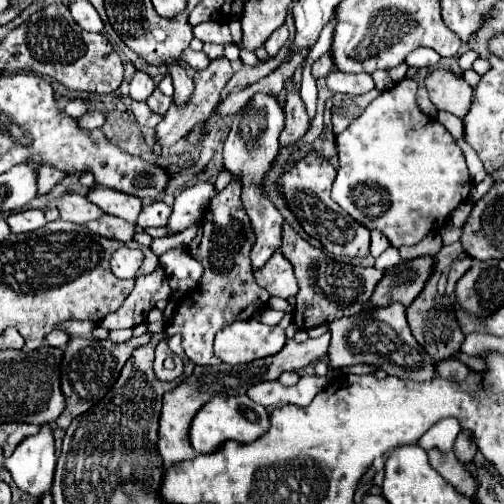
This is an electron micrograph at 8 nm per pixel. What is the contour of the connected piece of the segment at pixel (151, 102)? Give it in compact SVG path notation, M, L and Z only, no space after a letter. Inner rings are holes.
M156 88L156 92L154 92L146 102L148 102L148 106L150 106L150 110L152 110L152 112L158 112L160 116L164 116L164 114L166 114L166 110L170 108L170 104L172 104L172 98L164 96L164 94Z

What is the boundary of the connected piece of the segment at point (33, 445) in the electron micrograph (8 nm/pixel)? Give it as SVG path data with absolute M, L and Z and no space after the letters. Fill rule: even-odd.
M44 424L40 426L38 434L22 440L14 454L6 458L4 466L10 470L18 488L34 498L42 498L42 494L52 488L52 476L56 466L52 428Z

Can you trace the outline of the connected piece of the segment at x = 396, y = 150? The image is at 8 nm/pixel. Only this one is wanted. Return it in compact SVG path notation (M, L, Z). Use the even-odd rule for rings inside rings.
M410 78L400 80L394 88L384 90L376 100L372 100L366 110L342 132L336 136L336 152L338 152L338 176L332 188L332 200L348 212L358 224L382 232L390 246L412 246L418 244L424 236L434 232L440 224L444 226L446 218L460 202L464 202L470 194L472 182L468 176L464 152L452 138L452 134L434 118L424 116L418 106L404 100L416 100L416 82ZM376 196L384 198L386 210L376 218L370 218L370 208L376 208Z

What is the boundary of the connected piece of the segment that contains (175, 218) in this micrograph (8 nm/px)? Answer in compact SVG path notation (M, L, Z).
M198 182L194 186L182 190L182 196L178 196L178 202L174 202L174 206L172 206L172 214L170 214L166 228L172 234L186 230L196 220L200 220L204 202L214 196L216 196L216 190L214 190L214 184L210 184L210 182Z

